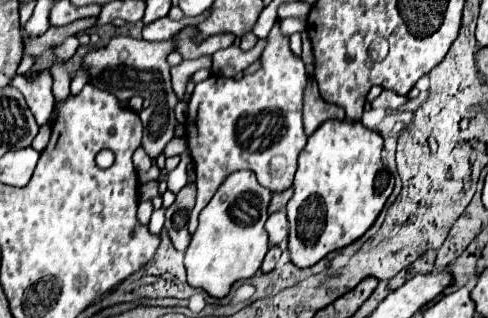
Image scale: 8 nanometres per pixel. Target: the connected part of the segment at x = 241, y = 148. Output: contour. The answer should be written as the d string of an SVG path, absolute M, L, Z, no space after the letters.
M279 20L267 36L261 68L241 80L209 76L195 86L187 110L187 146L197 174L197 204L189 216L189 232L197 228L199 212L209 204L225 178L237 170L251 170L257 182L271 190L283 192L291 188L297 170L297 156L307 144L303 132L303 90L307 72L303 60L289 50L289 36L281 34Z

